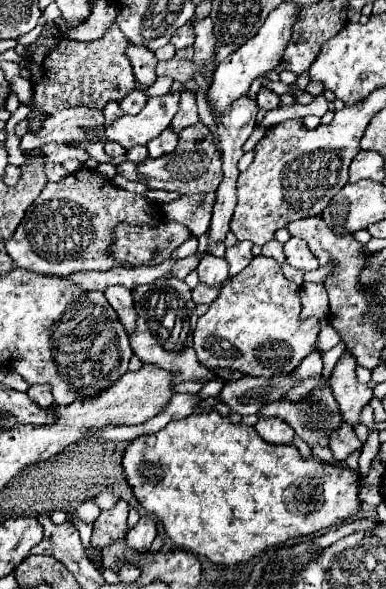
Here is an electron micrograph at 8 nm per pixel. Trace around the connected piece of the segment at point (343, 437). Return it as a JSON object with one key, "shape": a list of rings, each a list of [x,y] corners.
{"shape":[[[343,424],[343,428],[339,428],[339,432],[331,434],[329,448],[333,450],[333,456],[341,462],[341,460],[347,460],[353,452],[361,450],[363,442],[357,438],[357,434],[355,434],[355,430],[351,426]]]}

